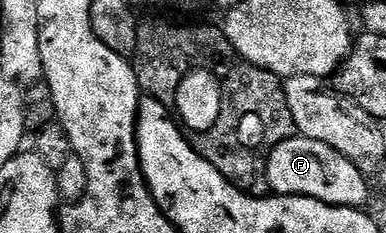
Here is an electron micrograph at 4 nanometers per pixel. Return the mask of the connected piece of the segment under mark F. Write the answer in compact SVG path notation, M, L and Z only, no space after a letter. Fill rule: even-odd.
M301 135L289 137L270 152L266 174L271 190L279 197L311 197L329 205L354 201L359 207L365 206L370 197L370 185L363 170L344 159L340 151L332 151L332 147Z

